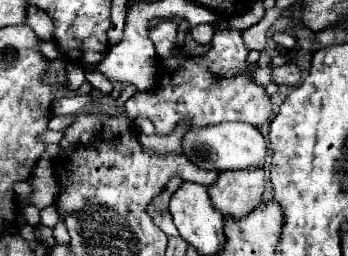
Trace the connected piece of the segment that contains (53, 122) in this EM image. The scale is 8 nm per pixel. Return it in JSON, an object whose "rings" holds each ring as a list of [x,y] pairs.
{"rings":[[[52,115],[50,119],[50,129],[56,129],[56,131],[64,131],[68,129],[72,123],[74,123],[76,115]]]}

